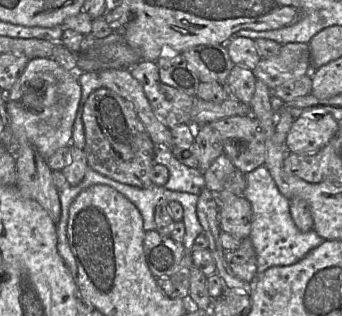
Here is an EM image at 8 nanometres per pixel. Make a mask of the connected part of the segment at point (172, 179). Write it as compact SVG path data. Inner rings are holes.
M156 147L153 160L155 164L164 165L169 171L168 181L164 185L166 189L199 195L206 187L203 173L198 168L181 163L171 150Z

